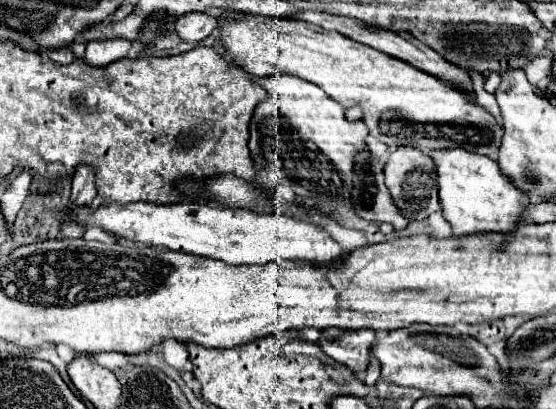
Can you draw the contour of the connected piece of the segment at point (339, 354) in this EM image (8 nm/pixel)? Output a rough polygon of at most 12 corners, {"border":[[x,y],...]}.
{"border":[[322,330],[318,344],[352,372],[368,368],[374,330]]}

